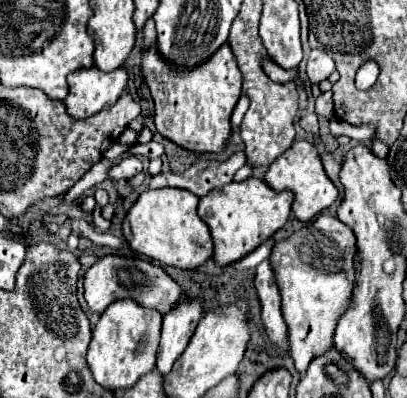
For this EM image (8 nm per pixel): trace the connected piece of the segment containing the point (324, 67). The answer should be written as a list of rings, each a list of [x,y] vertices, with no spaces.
[[[312,50],[310,52],[308,64],[306,64],[306,74],[308,74],[308,80],[312,84],[318,84],[318,82],[326,80],[334,70],[336,70],[334,60],[326,52],[322,52],[322,50]]]

